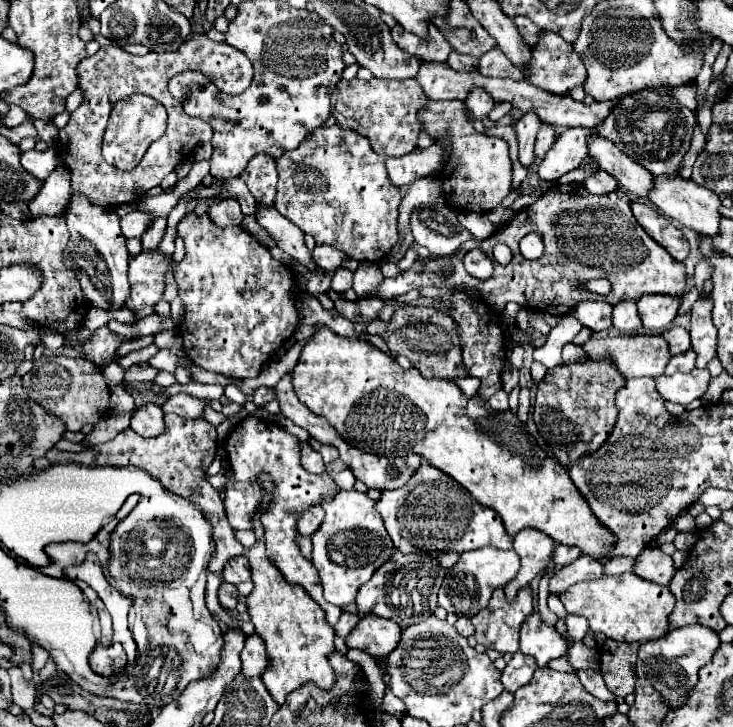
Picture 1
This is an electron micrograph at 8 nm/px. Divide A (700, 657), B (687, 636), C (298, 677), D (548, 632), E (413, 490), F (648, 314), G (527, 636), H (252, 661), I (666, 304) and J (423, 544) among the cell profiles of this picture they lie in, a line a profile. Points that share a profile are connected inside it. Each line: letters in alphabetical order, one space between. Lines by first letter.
A B
C
D G
E J
F I
H

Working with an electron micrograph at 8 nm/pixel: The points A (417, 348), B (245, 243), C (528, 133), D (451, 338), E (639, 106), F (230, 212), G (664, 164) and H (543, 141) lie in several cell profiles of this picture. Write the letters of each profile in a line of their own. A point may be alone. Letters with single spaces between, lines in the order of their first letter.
A D
B
C
E G
F
H

